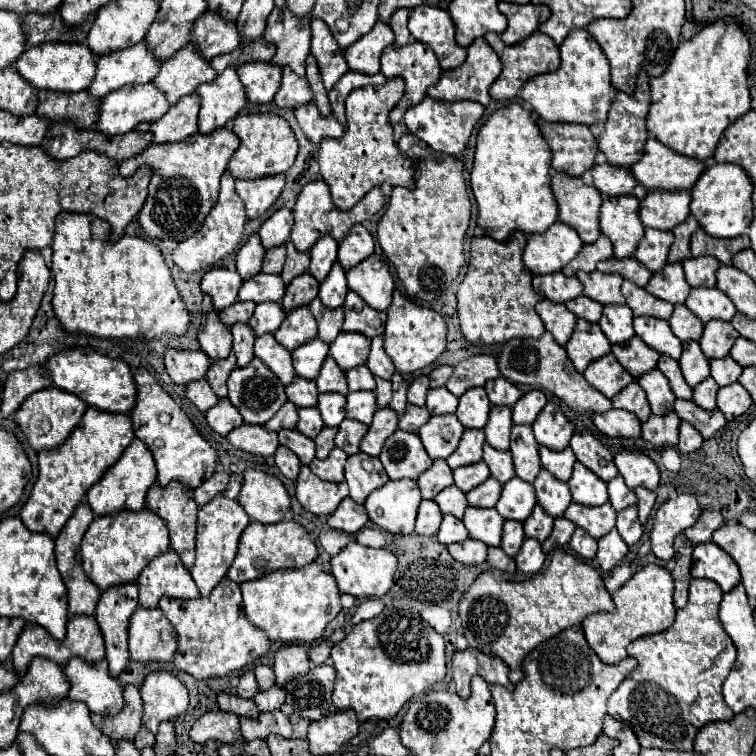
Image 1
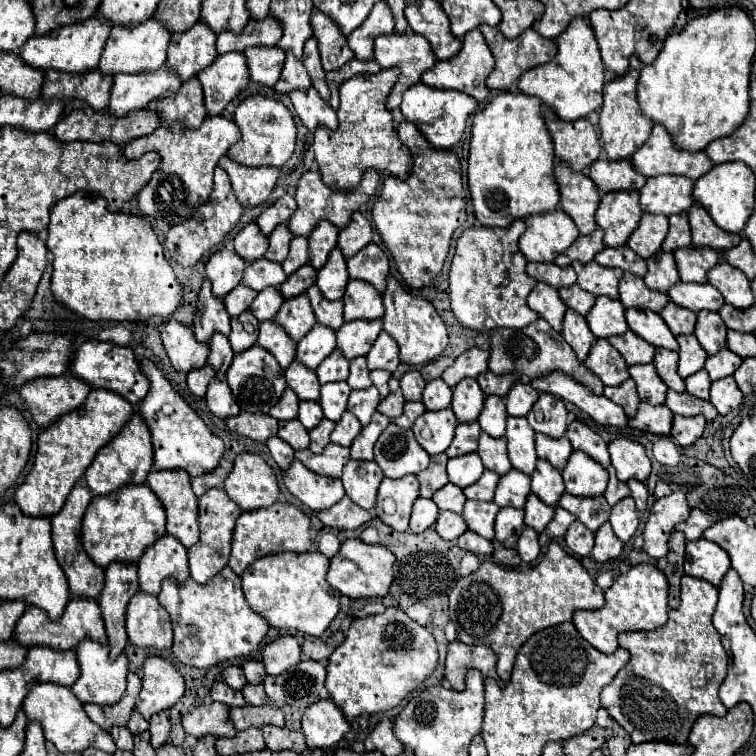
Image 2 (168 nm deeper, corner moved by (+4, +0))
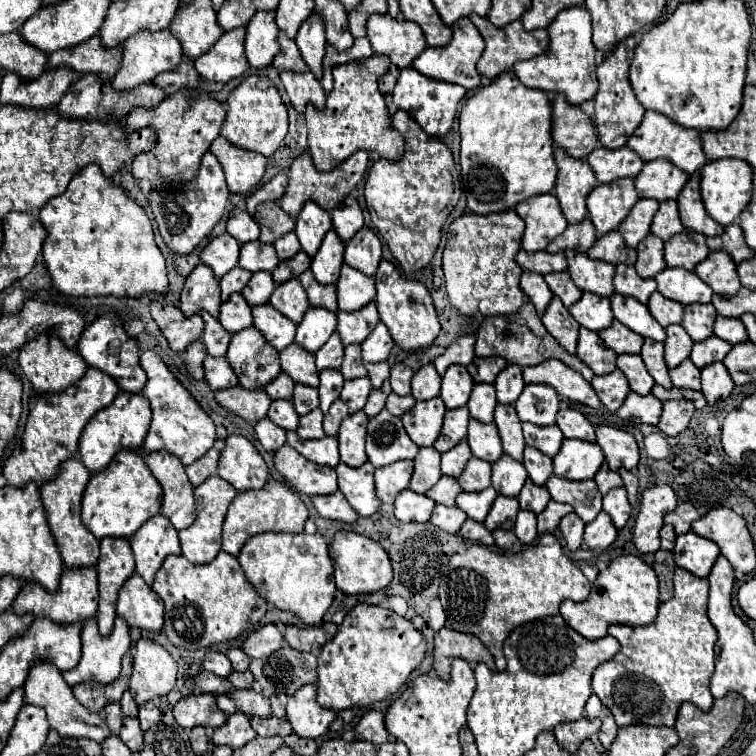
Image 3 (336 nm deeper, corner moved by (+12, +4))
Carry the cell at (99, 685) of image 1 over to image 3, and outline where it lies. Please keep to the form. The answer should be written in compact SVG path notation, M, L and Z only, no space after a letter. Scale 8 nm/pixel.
M116 617L114 629L108 637L100 635L94 619L88 619L88 621L84 621L84 627L82 627L82 659L74 669L64 671L62 675L70 687L74 687L76 683L86 683L86 681L100 681L106 685L118 677L120 659L128 651L128 647L130 647L130 627L122 617Z

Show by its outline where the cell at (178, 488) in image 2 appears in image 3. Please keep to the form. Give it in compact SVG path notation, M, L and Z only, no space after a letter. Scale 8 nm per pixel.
M156 451L146 455L146 463L164 489L160 513L168 517L178 531L190 527L196 517L194 495L192 495L194 487L188 481L180 459L176 459L176 455L168 451Z

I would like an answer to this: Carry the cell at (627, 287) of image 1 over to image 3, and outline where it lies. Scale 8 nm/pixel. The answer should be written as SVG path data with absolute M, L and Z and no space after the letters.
M616 265L616 277L614 277L614 287L616 293L620 295L630 295L638 299L640 303L648 303L650 295L656 291L656 281L654 279L642 279L634 265Z

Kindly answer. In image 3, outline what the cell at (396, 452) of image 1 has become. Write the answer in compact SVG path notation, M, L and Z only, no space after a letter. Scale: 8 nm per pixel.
M382 409L368 421L366 455L374 467L384 467L402 459L414 459L416 453L418 445L404 431L400 417L394 417Z

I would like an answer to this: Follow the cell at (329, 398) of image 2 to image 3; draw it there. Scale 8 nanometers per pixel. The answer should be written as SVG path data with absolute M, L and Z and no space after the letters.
M328 369L320 373L320 409L322 413L328 413L332 401L340 397L340 389L344 385L344 377L340 375L338 369Z

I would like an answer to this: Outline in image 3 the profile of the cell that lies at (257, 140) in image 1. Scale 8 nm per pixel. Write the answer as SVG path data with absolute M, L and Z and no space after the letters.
M266 75L244 77L242 83L228 95L226 103L228 103L228 113L220 129L220 135L224 135L240 149L256 151L266 157L270 157L282 145L288 133L288 111L280 99L276 85Z

